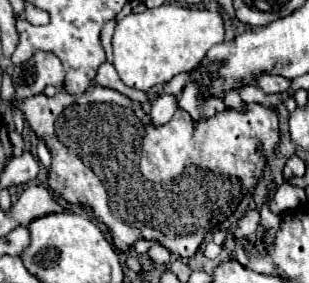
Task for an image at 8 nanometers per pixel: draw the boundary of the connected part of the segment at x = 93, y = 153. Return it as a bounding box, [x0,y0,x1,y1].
[20,85,280,257]

